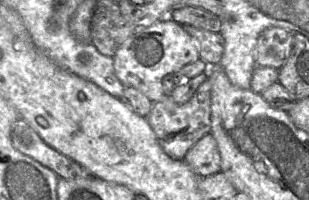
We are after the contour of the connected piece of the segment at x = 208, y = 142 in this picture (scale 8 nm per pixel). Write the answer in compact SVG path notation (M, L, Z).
M211 133L198 140L183 160L198 177L211 176L221 170L221 157Z

